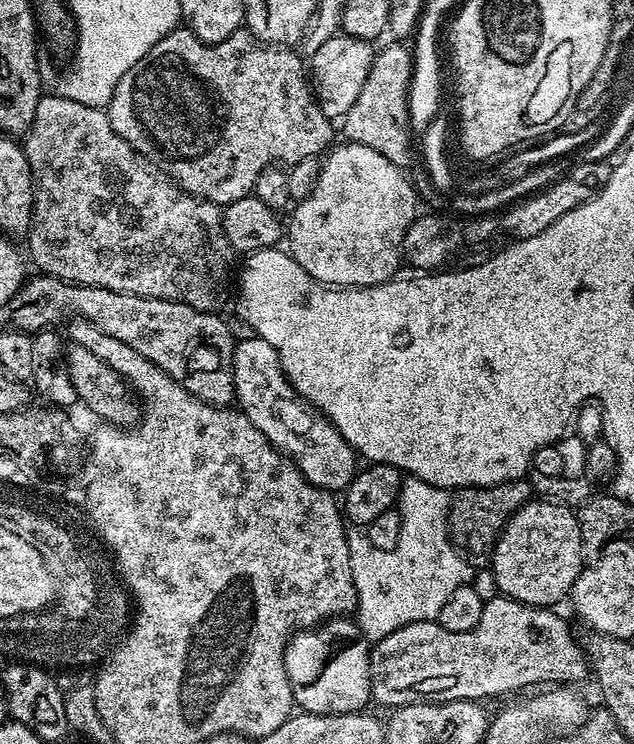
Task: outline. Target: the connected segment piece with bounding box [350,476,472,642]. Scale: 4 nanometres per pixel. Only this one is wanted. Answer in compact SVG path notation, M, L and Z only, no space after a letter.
M408 476L401 483L400 497L396 499L395 508L402 518L398 546L394 546L394 550L372 552L368 556L353 554L350 558L356 587L354 619L370 642L386 638L407 624L435 621L446 598L471 581L468 580L472 576L472 568L467 564L469 561L456 553L448 537L449 503L449 489L422 482L422 478L417 476Z

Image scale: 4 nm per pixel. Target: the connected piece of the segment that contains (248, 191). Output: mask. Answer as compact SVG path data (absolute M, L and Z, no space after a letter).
M178 26L173 32L163 36L137 64L130 66L130 70L126 70L126 74L122 74L106 109L110 118L110 126L114 126L118 138L125 140L139 154L141 160L151 165L155 171L167 176L169 180L176 181L191 196L198 196L201 200L208 200L217 206L238 202L238 198L253 195L258 182L258 174L262 174L262 170L279 164L291 166L302 162L302 158L319 157L321 154L327 153L333 143L333 121L328 119L316 103L316 97L309 85L309 77L306 75L305 61L303 59L300 61L292 52L295 51L288 46L261 44L247 30L230 34L230 38L217 44L207 44L199 40L188 27Z

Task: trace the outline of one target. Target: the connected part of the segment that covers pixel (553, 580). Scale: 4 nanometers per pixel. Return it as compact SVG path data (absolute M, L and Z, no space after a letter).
M533 498L506 521L492 547L490 561L495 591L535 608L552 608L571 593L578 574L586 567L583 552L576 512L563 502Z

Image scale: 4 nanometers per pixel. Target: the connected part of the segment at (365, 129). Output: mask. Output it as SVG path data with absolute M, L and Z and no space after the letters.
M391 42L372 57L372 65L361 93L349 112L343 117L342 125L349 141L353 144L370 146L378 150L382 158L404 166L408 160L408 88L411 86L413 53L404 42Z

